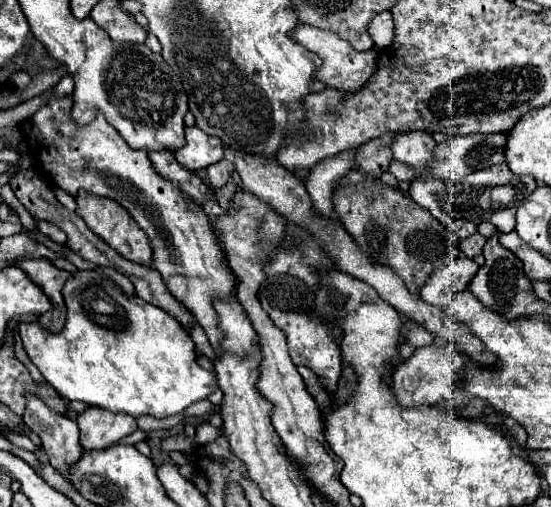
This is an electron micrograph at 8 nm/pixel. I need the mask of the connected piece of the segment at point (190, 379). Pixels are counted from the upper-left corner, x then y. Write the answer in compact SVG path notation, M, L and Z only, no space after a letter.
M76 271L62 295L68 315L60 333L44 329L38 321L18 327L30 361L66 399L122 411L136 419L144 413L162 419L182 413L216 389L216 375L196 363L194 341L166 311L140 297L124 295L98 271Z

